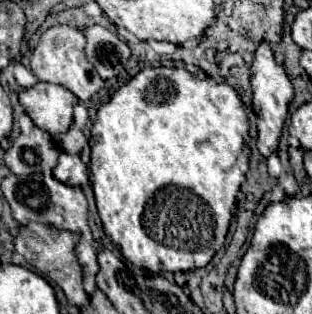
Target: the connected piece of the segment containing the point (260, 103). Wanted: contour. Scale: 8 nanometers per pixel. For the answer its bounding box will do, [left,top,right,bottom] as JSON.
[251,40,293,156]

